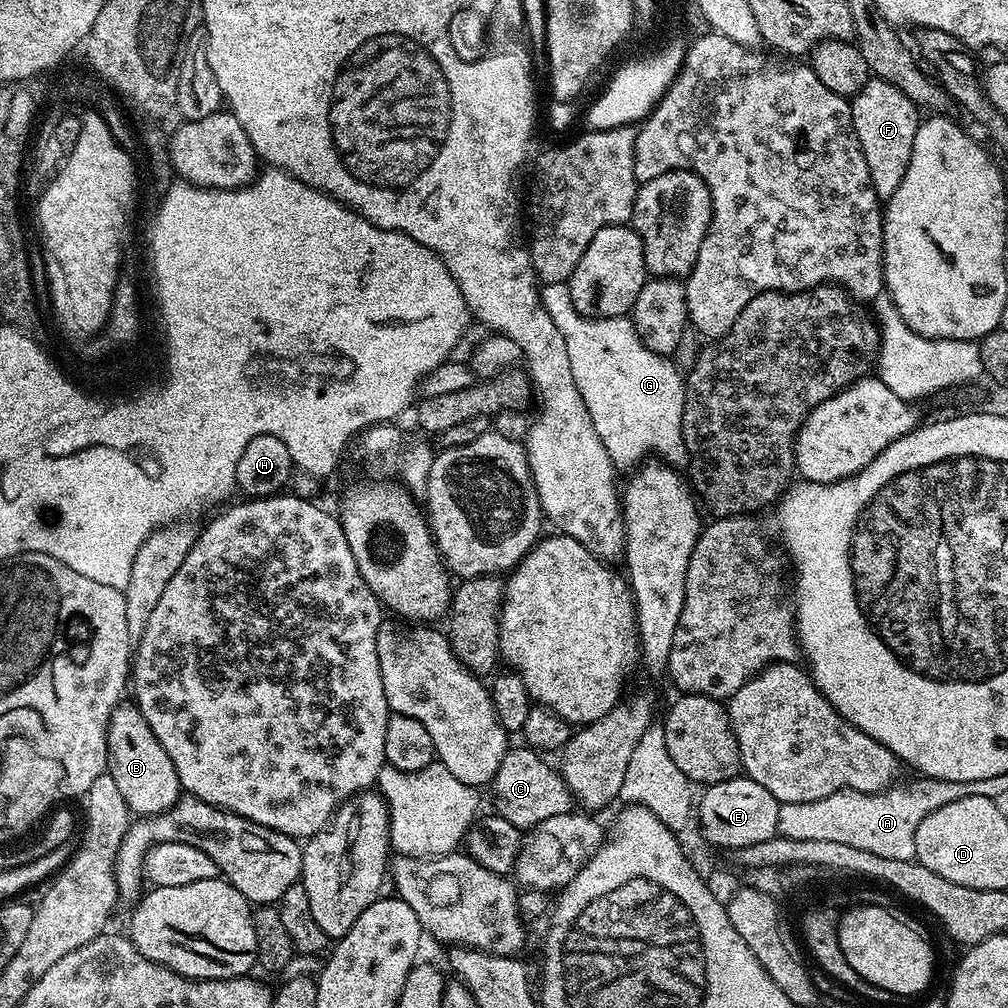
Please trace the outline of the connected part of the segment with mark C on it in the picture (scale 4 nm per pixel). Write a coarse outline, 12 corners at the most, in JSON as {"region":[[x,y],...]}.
{"region":[[509,747],[490,790],[495,811],[527,830],[573,811],[555,767]]}

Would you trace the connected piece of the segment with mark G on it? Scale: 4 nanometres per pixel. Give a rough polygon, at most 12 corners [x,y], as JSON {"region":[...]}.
{"region":[[540,300],[613,464],[683,467],[685,379],[629,317]]}

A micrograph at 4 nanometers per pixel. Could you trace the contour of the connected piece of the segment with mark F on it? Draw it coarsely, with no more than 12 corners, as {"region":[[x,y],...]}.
{"region":[[870,78],[850,103],[881,201],[910,166],[921,113]]}

